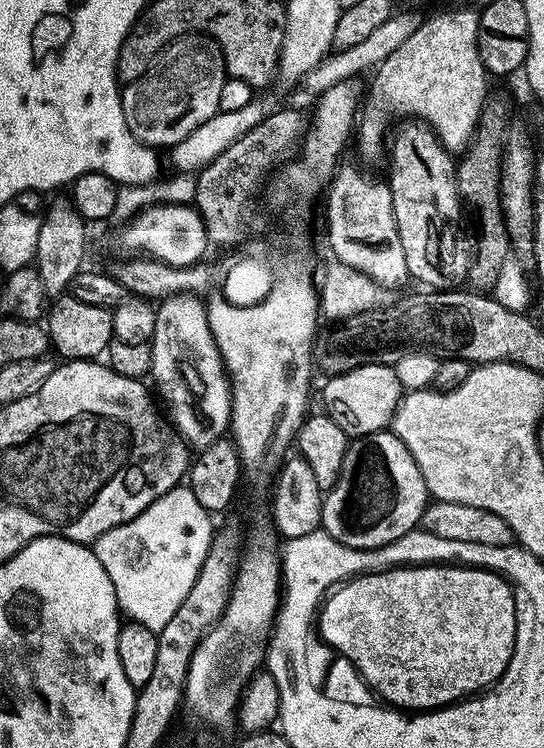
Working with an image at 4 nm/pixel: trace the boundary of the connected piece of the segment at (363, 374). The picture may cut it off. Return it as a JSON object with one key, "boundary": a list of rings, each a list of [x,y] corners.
{"boundary":[[[363,364],[349,372],[341,372],[338,376],[328,376],[326,382],[326,415],[338,422],[338,426],[342,426],[349,438],[382,432],[391,425],[392,416],[402,399],[402,389],[393,365]]]}

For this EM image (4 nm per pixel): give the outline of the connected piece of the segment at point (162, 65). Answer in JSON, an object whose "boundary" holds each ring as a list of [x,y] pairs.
{"boundary":[[[203,33],[177,37],[159,49],[153,58],[148,71],[123,87],[120,105],[127,128],[140,144],[171,148],[219,111],[222,86],[228,79],[227,68],[220,43],[205,38]]]}

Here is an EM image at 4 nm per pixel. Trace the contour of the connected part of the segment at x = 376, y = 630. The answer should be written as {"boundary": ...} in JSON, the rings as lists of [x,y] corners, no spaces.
{"boundary":[[[401,566],[389,568],[387,572],[361,574],[347,582],[341,583],[323,601],[318,612],[318,633],[320,639],[330,647],[337,657],[349,660],[360,672],[368,687],[377,697],[388,705],[392,700],[403,710],[435,710],[449,704],[455,704],[465,698],[475,697],[491,689],[510,666],[514,654],[516,616],[515,594],[512,585],[504,578],[487,568],[471,566]]]}

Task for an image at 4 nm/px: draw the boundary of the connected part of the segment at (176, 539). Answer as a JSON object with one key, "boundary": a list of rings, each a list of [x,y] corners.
{"boundary":[[[177,486],[171,488],[166,494],[162,494],[138,518],[126,522],[122,526],[114,526],[106,534],[96,539],[94,551],[98,562],[102,562],[102,570],[110,574],[110,582],[114,582],[114,594],[116,602],[120,606],[121,613],[129,621],[146,626],[150,631],[159,633],[166,626],[175,611],[182,606],[183,600],[190,594],[191,587],[202,570],[203,560],[210,550],[214,535],[213,517],[194,498],[191,488]]]}

